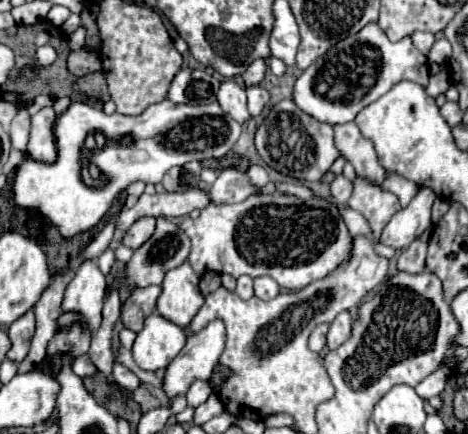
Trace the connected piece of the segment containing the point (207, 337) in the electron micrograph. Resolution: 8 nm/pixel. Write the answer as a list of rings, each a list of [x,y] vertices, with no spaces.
[[[219,319],[211,321],[201,333],[189,335],[189,337],[187,337],[187,345],[185,345],[185,347],[181,349],[181,353],[167,365],[165,375],[163,375],[163,379],[161,379],[161,389],[165,391],[167,399],[173,401],[177,395],[185,395],[195,379],[207,381],[207,379],[211,377],[213,365],[215,365],[215,361],[219,359],[219,355],[223,353],[223,349],[225,349],[225,325],[223,325],[223,321],[219,321]]]

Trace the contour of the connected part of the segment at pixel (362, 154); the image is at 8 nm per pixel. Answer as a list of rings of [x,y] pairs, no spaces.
[[[353,121],[335,125],[335,145],[341,155],[355,167],[359,177],[367,177],[375,185],[385,181],[387,171],[379,165],[373,143],[361,135],[359,127]]]

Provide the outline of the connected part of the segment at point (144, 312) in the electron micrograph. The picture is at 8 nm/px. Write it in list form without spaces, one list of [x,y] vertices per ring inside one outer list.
[[[151,285],[147,289],[133,289],[121,309],[121,321],[127,329],[143,329],[143,321],[155,311],[155,301],[159,297],[159,287]]]

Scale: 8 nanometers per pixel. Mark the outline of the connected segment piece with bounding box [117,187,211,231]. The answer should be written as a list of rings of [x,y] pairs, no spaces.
[[[193,187],[183,193],[155,193],[155,195],[143,193],[135,207],[121,211],[121,215],[117,219],[117,227],[127,231],[133,225],[133,221],[137,221],[139,217],[145,217],[145,215],[151,215],[151,217],[163,215],[167,219],[185,217],[193,209],[199,209],[199,211],[205,209],[209,203],[211,203],[209,193],[199,187]]]

